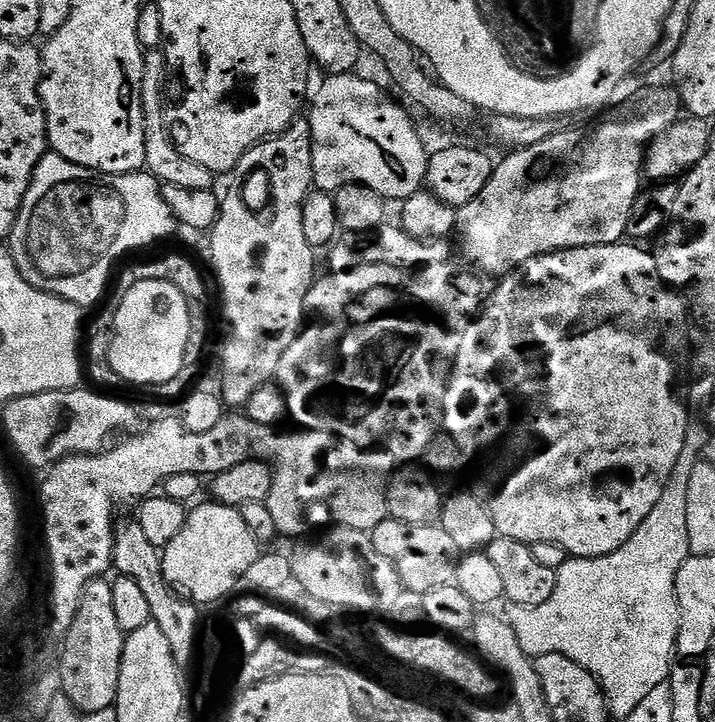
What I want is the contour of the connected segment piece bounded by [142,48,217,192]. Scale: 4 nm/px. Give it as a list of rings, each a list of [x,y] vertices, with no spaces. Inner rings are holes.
[[[149,48],[144,54],[144,77],[142,78],[142,110],[146,122],[146,162],[144,168],[151,172],[161,185],[183,186],[185,190],[213,191],[217,186],[217,177],[206,166],[190,162],[182,150],[176,148],[172,140],[172,131],[168,129],[168,109],[166,107],[166,89],[170,84],[168,59],[160,48]]]

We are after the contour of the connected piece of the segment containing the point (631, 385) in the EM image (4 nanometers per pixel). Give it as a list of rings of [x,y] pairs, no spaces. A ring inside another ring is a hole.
[[[621,242],[618,244],[599,244],[598,246],[586,246],[585,248],[566,248],[562,252],[552,252],[548,256],[539,256],[530,262],[526,262],[520,268],[508,273],[493,287],[492,295],[488,297],[480,315],[473,320],[471,326],[466,330],[462,338],[462,346],[456,355],[456,361],[452,364],[452,373],[448,376],[448,389],[444,399],[444,423],[443,431],[458,442],[462,450],[465,461],[476,463],[476,484],[479,495],[484,501],[484,505],[490,510],[490,518],[494,518],[494,526],[497,533],[506,538],[514,538],[523,544],[534,545],[538,542],[554,542],[554,546],[562,546],[562,550],[568,552],[572,558],[602,558],[614,554],[631,536],[642,522],[665,499],[664,491],[668,488],[668,479],[672,476],[672,471],[676,468],[676,463],[680,460],[680,455],[684,452],[684,443],[688,440],[688,408],[684,405],[682,397],[676,393],[676,364],[668,357],[668,352],[664,348],[680,348],[688,340],[688,316],[690,308],[681,293],[671,289],[665,284],[658,274],[656,257],[651,251],[648,252],[644,246],[637,246],[632,242]]]

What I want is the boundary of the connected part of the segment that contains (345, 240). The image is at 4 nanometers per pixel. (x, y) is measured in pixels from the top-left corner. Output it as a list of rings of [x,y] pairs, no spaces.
[[[385,222],[374,230],[365,232],[341,231],[327,249],[328,268],[333,272],[349,272],[358,270],[358,266],[394,266],[405,270],[433,268],[435,264],[451,261],[454,244],[451,239],[423,240],[414,238],[399,223]]]

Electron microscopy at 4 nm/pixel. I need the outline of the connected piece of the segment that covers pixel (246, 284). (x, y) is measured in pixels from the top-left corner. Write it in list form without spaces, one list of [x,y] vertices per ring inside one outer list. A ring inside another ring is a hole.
[[[298,118],[293,122],[285,132],[279,132],[277,136],[263,140],[261,144],[255,144],[244,157],[236,163],[236,167],[230,173],[232,181],[228,184],[228,193],[223,193],[220,202],[220,217],[216,220],[215,226],[210,229],[212,236],[212,264],[216,267],[216,280],[220,283],[220,296],[224,299],[224,316],[228,319],[228,328],[232,333],[228,336],[228,341],[224,344],[224,353],[220,356],[220,388],[219,395],[222,397],[225,405],[234,407],[233,409],[243,409],[244,403],[258,390],[258,386],[266,386],[273,383],[278,370],[278,362],[282,362],[282,354],[290,350],[290,346],[296,341],[302,329],[305,327],[306,305],[308,303],[308,292],[317,279],[316,256],[317,253],[306,242],[306,234],[302,230],[302,210],[308,197],[308,193],[313,191],[312,182],[312,131],[308,125],[307,119]]]

